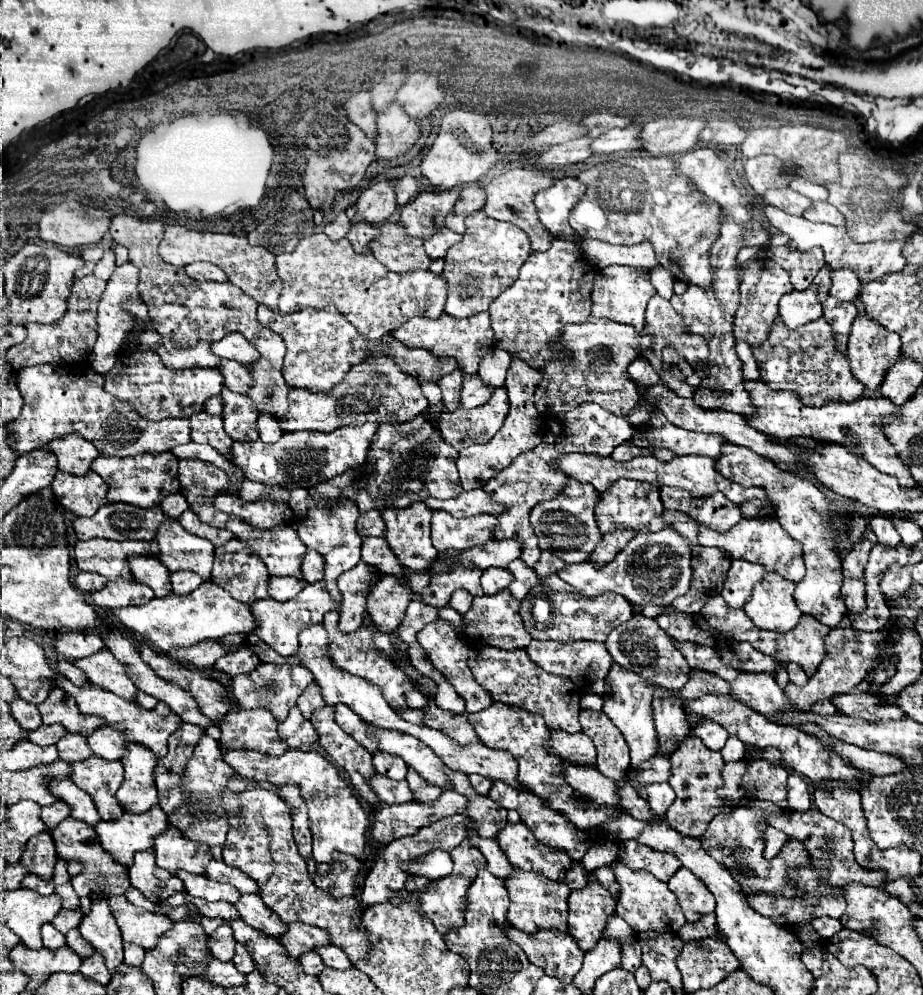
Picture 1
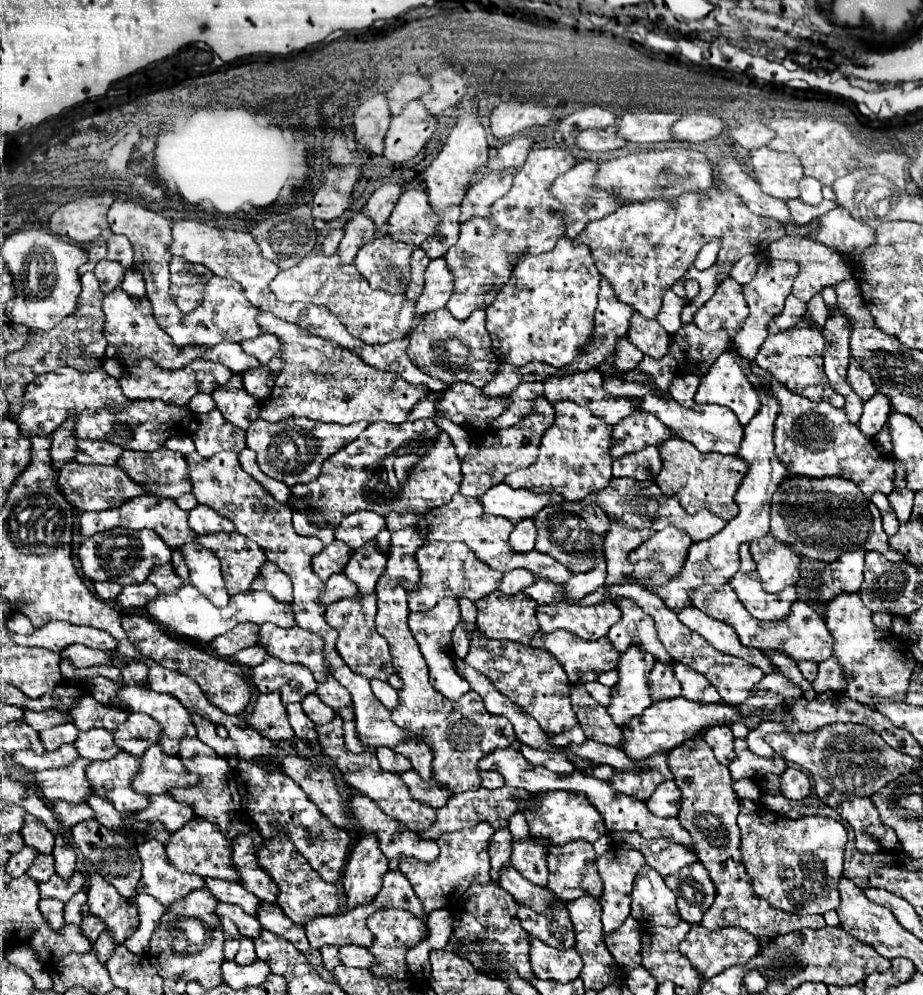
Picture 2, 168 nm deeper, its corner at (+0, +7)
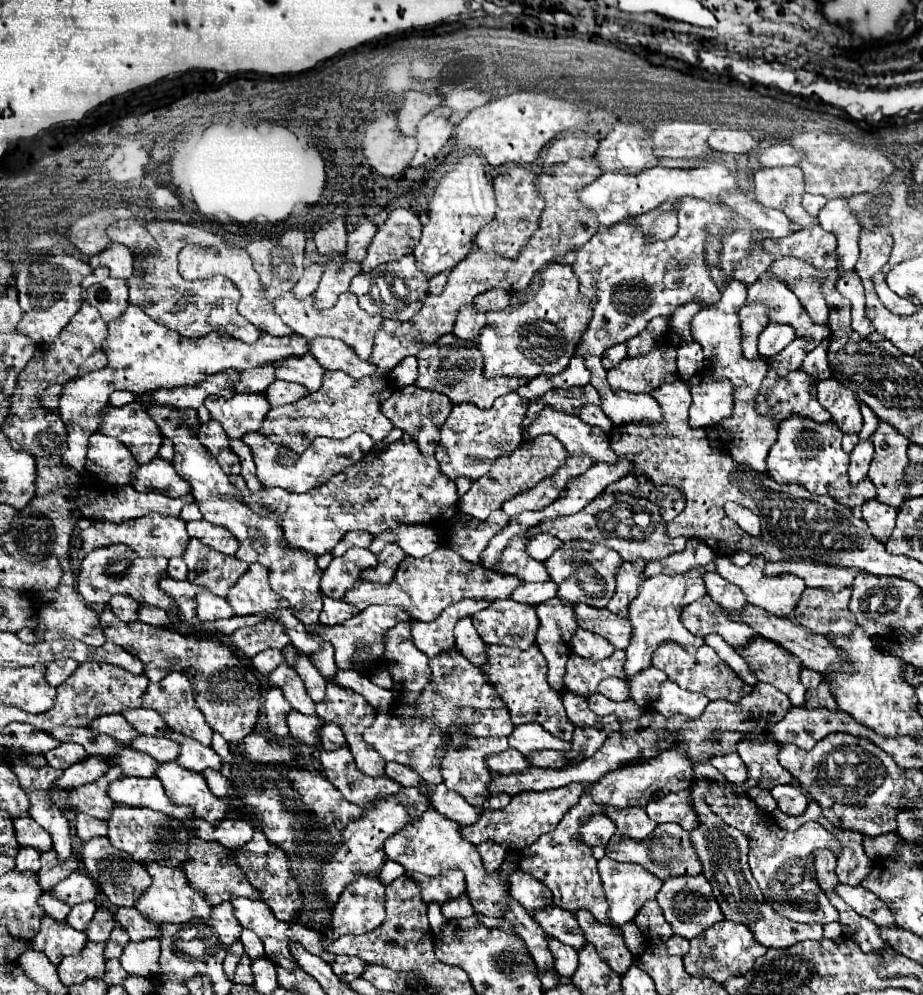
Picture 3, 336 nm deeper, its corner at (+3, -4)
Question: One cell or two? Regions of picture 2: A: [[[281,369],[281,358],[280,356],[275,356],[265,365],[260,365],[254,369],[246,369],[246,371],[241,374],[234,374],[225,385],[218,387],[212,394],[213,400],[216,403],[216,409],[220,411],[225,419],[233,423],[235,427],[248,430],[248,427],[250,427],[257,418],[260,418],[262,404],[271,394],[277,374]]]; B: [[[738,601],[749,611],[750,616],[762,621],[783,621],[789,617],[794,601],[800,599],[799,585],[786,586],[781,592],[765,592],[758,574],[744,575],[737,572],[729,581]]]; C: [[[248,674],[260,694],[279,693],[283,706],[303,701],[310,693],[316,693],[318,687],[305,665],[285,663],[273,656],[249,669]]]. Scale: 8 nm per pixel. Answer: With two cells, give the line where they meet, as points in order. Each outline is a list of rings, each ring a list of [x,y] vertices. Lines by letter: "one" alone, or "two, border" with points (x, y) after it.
A: two, border (240, 374), (242, 386), (262, 403)
B: one
C: one

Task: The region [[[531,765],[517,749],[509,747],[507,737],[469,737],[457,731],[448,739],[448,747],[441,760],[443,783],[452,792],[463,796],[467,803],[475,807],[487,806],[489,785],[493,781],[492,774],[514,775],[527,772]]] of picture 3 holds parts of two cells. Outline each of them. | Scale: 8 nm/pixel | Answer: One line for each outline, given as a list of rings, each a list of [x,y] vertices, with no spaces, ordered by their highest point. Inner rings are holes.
[[[457,731],[448,739],[448,747],[441,760],[441,775],[443,783],[452,792],[463,796],[467,803],[475,807],[487,806],[489,785],[493,781],[492,773],[486,765],[489,755],[497,755],[509,747],[507,737],[469,737]]]
[[[508,747],[504,752],[497,755],[489,755],[486,765],[490,773],[499,773],[499,775],[514,775],[518,772],[527,772],[531,765],[525,756],[517,749]]]

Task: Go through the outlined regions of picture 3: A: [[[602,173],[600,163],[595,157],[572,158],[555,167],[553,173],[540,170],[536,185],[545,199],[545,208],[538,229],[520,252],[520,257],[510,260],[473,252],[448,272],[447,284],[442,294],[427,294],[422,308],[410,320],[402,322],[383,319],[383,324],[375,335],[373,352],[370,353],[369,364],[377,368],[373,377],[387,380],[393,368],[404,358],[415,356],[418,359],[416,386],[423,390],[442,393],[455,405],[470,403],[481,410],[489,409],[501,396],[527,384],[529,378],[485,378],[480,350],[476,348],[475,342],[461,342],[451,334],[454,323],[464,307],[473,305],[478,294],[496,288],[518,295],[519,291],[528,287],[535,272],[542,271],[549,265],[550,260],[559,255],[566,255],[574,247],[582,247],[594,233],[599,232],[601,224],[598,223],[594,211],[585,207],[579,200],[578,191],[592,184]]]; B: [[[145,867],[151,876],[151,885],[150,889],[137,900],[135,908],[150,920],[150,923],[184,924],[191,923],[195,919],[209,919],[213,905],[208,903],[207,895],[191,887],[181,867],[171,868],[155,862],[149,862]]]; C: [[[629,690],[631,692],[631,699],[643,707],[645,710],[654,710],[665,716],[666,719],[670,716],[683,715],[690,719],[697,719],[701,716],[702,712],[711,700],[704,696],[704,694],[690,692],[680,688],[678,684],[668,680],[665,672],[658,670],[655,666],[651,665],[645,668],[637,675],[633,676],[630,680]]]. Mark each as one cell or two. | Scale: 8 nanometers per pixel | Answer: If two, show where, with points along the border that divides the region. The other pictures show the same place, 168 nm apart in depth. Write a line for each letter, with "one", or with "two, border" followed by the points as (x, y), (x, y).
A: two, border (450, 334), (445, 333), (434, 343), (427, 344), (417, 356)
B: one
C: two, border (667, 680), (660, 685), (660, 690), (652, 709)

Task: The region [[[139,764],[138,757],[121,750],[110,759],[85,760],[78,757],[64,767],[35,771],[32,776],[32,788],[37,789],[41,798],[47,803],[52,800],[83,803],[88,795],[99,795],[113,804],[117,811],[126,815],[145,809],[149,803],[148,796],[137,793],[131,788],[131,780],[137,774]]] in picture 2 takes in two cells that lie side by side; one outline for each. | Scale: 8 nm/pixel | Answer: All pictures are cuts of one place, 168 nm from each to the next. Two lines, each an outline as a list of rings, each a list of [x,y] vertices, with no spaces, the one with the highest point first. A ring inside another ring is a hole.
[[[121,750],[110,759],[90,760],[85,773],[92,794],[105,798],[124,815],[145,809],[149,803],[148,796],[131,788],[139,764],[138,757]]]
[[[78,757],[70,765],[57,769],[44,769],[33,773],[32,788],[39,791],[44,801],[65,800],[83,803],[92,794],[85,768],[90,760]]]

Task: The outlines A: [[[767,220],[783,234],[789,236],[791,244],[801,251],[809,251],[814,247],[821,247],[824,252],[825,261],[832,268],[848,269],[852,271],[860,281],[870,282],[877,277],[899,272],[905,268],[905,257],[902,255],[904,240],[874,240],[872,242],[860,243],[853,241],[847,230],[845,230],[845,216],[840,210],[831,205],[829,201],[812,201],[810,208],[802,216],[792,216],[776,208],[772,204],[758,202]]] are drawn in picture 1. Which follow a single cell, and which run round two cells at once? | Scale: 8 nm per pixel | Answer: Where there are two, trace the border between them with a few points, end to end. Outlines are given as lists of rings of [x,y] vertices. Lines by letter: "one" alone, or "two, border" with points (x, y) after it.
A: two, border (801, 216), (811, 221), (843, 225)

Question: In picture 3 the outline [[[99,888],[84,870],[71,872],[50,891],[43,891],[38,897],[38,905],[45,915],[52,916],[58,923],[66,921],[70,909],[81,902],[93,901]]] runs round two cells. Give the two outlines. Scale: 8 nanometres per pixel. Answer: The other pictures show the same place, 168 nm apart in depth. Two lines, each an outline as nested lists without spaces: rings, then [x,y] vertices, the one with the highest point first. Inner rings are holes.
[[[81,869],[71,872],[56,883],[49,892],[72,907],[81,902],[93,901],[98,891],[98,885]]]
[[[43,891],[43,894],[38,897],[38,905],[43,908],[45,915],[52,916],[58,923],[66,921],[71,909],[71,906],[51,895],[49,891]]]

